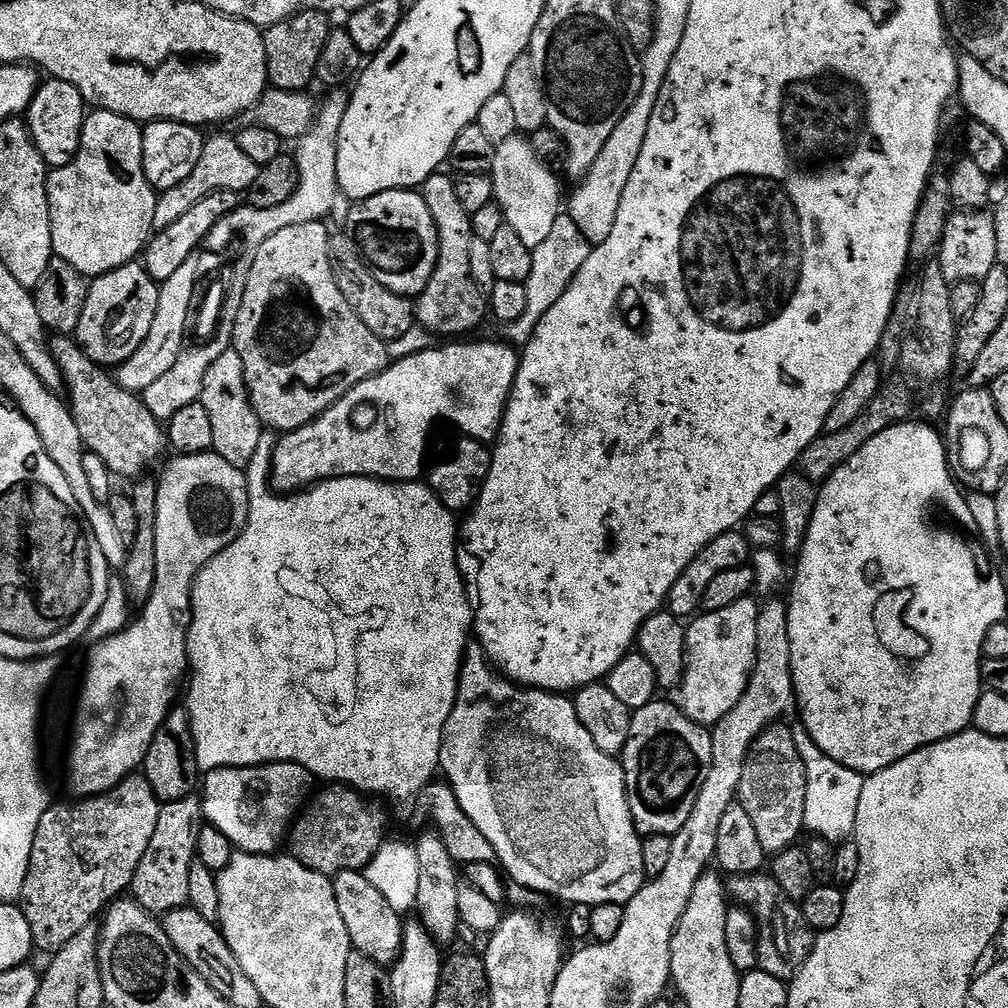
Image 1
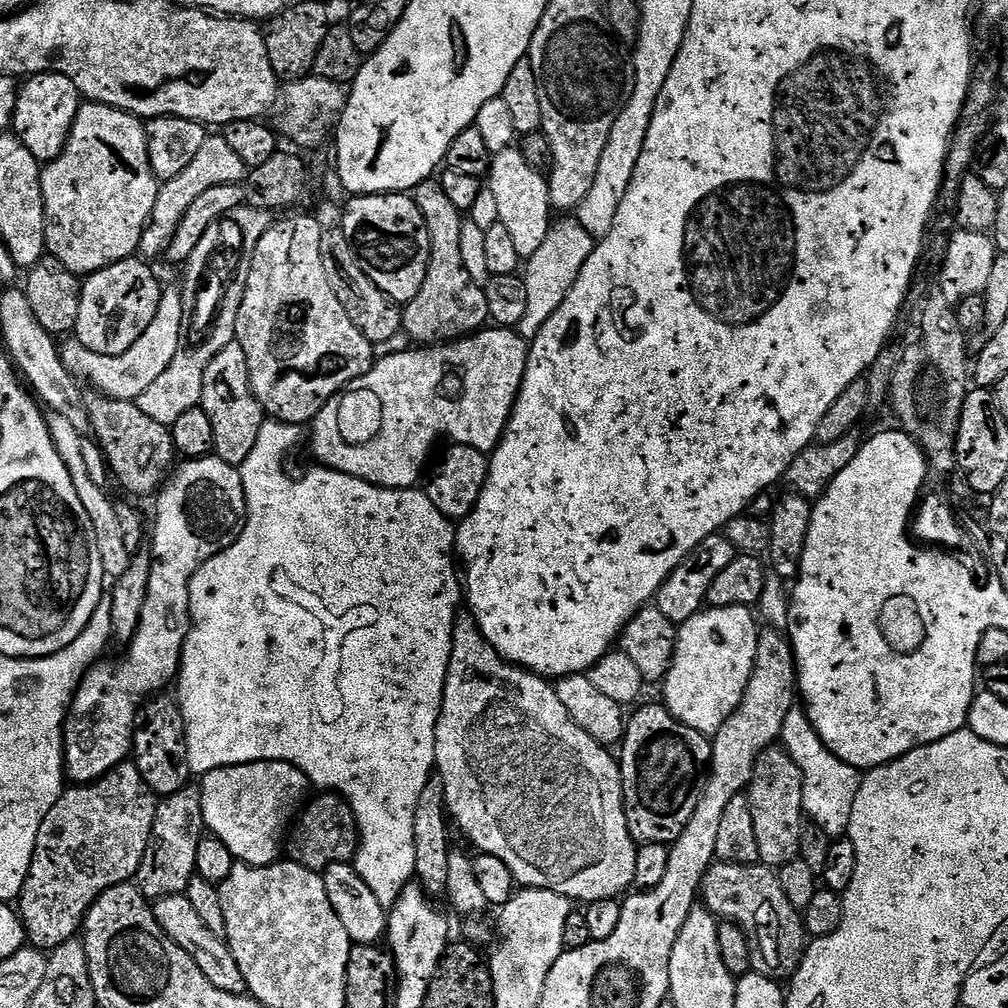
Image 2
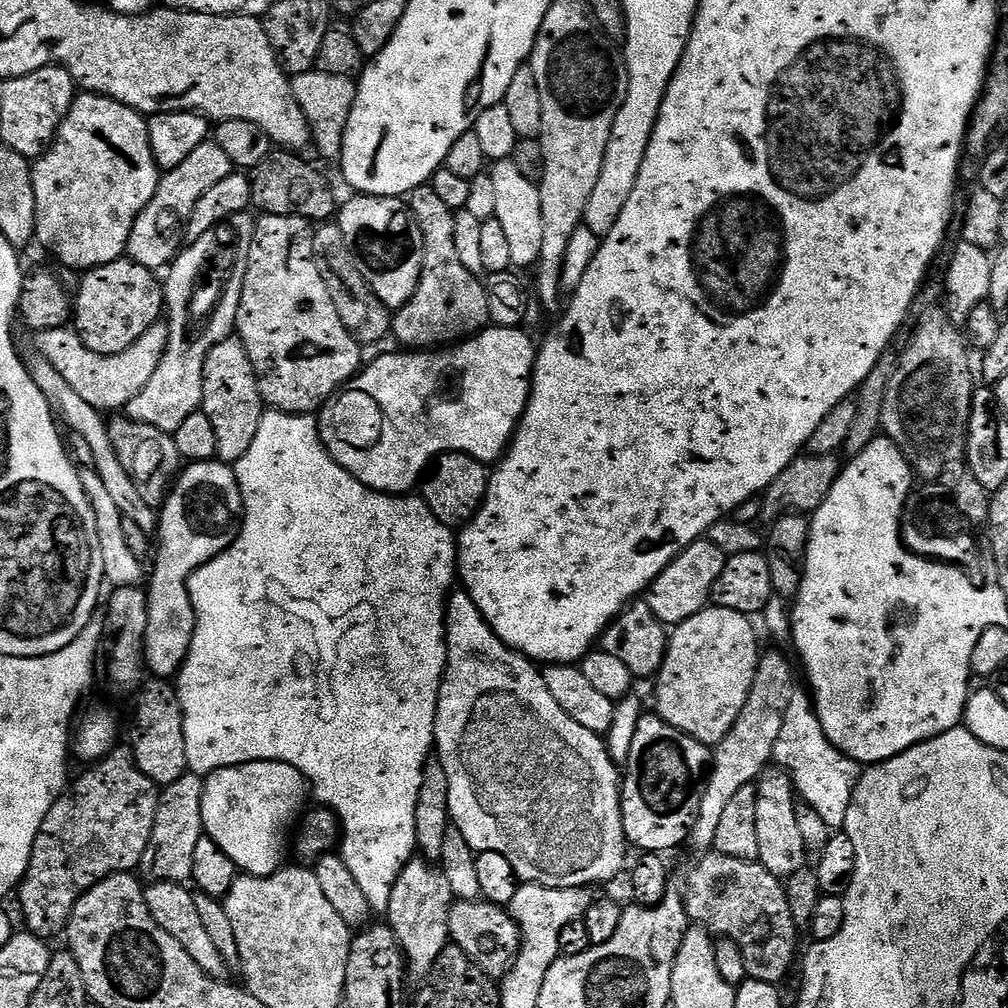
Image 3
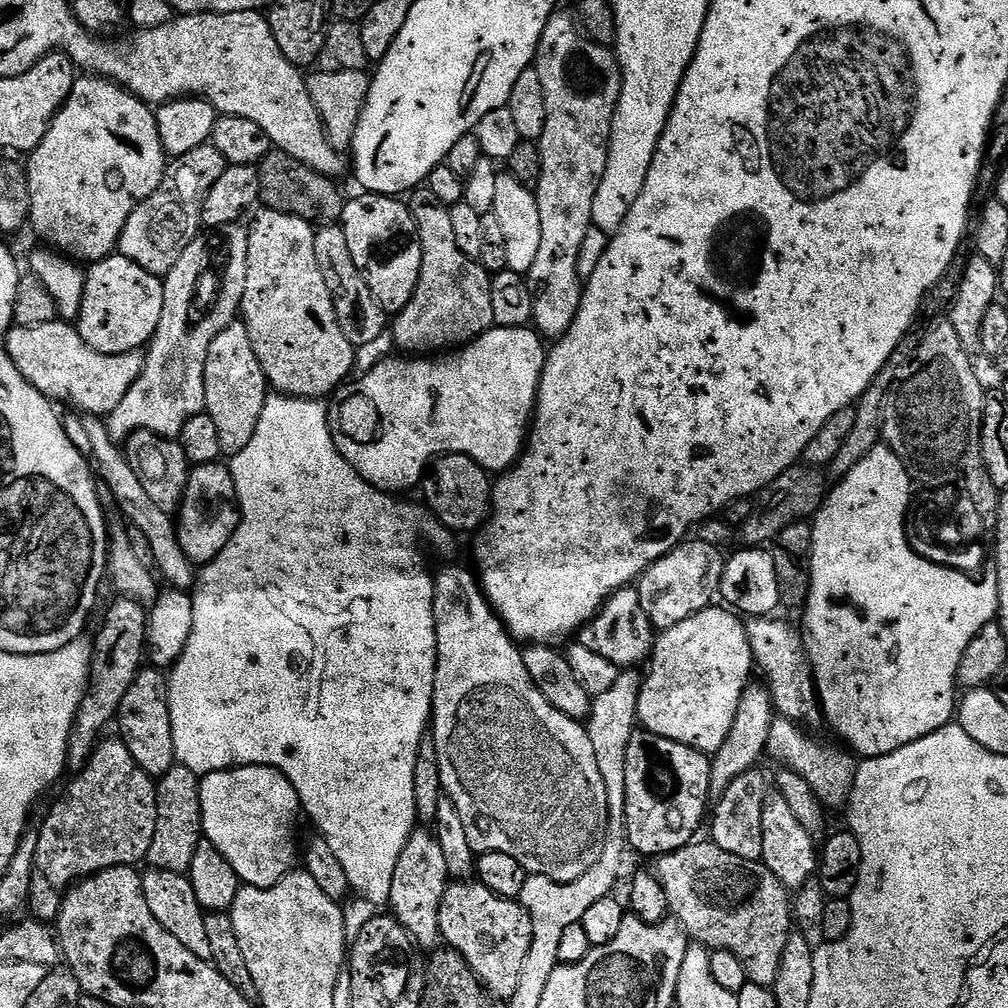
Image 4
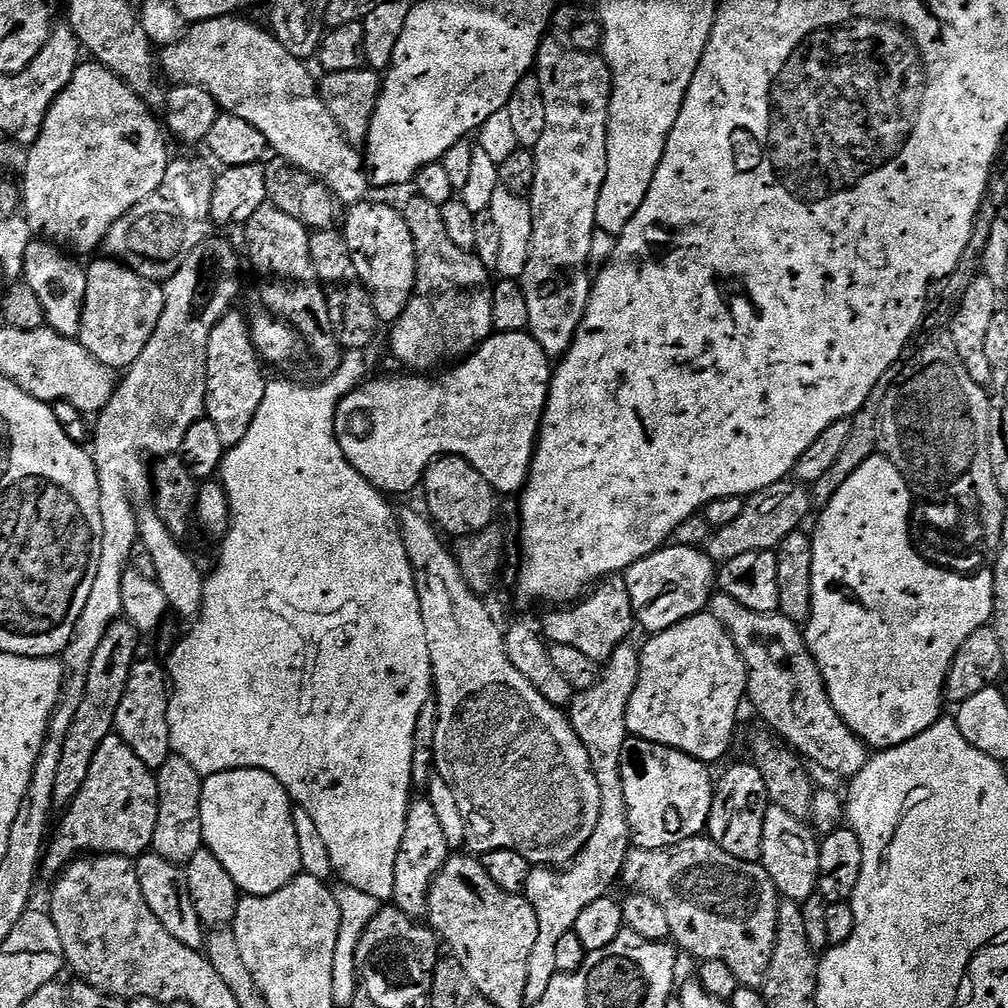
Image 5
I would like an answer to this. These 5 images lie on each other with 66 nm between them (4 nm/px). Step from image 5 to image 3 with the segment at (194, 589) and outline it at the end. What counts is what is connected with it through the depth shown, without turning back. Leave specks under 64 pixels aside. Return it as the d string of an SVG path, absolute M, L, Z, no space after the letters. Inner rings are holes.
M40 358L37 361L36 365L34 363L31 365L30 371L38 390L42 390L46 402L52 407L52 415L56 417L57 421L65 429L68 427L76 440L89 444L90 454L94 458L90 467L98 474L98 478L102 478L103 484L106 485L106 490L110 494L110 499L118 506L120 515L125 520L134 522L144 532L155 533L158 528L157 509L151 508L142 499L142 494L138 494L138 486L134 486L134 480L130 478L130 474L126 474L122 462L118 462L118 456L114 454L114 444L110 442L105 413L99 412L97 408L90 406L90 402L86 402L74 390L70 390L66 378L62 378L62 374L58 374L58 370L51 368L47 360Z

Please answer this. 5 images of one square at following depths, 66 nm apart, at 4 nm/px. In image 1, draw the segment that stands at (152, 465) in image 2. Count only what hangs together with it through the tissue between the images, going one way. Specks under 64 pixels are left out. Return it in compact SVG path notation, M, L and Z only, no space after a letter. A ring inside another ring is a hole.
M53 335L50 347L64 380L63 391L68 392L66 403L72 409L74 422L78 422L85 449L98 454L113 477L125 476L128 482L143 477L147 473L144 471L166 452L166 432L161 421L146 410L137 393L126 391L109 373L107 376L107 371L95 364L72 336Z

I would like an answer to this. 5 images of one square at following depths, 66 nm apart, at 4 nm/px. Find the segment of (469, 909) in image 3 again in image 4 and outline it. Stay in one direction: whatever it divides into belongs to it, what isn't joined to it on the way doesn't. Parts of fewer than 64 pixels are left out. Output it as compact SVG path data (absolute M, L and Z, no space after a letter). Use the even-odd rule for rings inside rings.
M472 878L449 883L440 903L440 935L447 947L458 950L474 970L480 983L497 1001L511 1000L518 990L522 962L530 954L532 923L519 900L507 900Z

